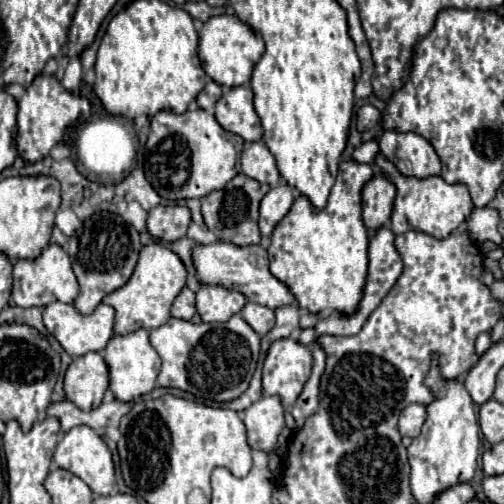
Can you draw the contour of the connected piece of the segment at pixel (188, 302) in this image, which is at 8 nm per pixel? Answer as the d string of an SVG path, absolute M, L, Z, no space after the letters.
M184 287L184 289L180 291L180 295L178 295L178 297L174 299L174 303L172 303L172 317L190 321L190 319L194 317L194 313L196 313L194 293L192 293L188 287Z

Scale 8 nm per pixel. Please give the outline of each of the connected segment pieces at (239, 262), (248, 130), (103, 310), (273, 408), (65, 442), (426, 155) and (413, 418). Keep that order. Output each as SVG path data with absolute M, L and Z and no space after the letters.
M226 241L196 245L192 249L192 261L196 269L196 279L202 285L220 285L228 287L230 291L240 291L248 301L266 305L270 309L290 305L294 301L294 295L288 291L288 287L268 271L268 253L262 245L240 247Z
M232 87L216 103L216 121L230 133L240 135L244 141L260 141L262 125L252 107L250 87Z
M56 301L44 309L44 325L46 325L48 333L64 347L64 351L68 355L80 357L80 355L86 355L90 351L102 351L106 347L108 339L114 335L114 331L112 331L114 309L110 305L100 303L92 315L80 315L80 313L76 313L76 309L72 305Z
M262 397L244 411L248 445L266 453L278 451L278 435L284 429L284 407L278 397Z
M74 427L68 433L64 433L62 441L58 443L54 451L54 461L60 469L72 471L76 477L80 477L96 495L110 495L114 491L114 463L112 455L102 441L100 435L96 435L90 427Z
M384 131L378 145L380 153L390 163L394 163L404 177L426 179L432 175L440 175L442 165L434 147L416 133Z
M408 405L402 415L400 415L400 421L398 421L398 429L402 435L406 437L416 437L420 435L420 427L424 425L424 419L428 417L426 413L426 407L422 405Z

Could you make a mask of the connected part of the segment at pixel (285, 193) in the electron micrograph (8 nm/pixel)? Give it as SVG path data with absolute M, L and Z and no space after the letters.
M280 183L276 189L270 189L270 193L260 201L260 233L262 237L270 237L274 227L288 215L290 207L294 203L294 189L286 183Z

